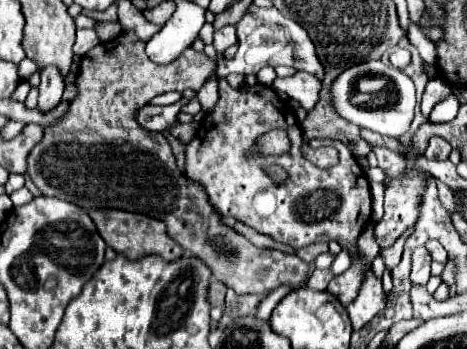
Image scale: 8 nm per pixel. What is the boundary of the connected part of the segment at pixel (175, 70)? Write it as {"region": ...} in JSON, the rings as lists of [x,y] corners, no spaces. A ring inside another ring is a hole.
{"region":[[[122,31],[116,39],[106,41],[90,49],[80,63],[80,73],[76,77],[78,97],[70,103],[70,111],[64,121],[44,131],[42,143],[38,143],[28,155],[28,175],[42,191],[42,195],[58,197],[80,205],[82,209],[122,209],[132,213],[142,213],[154,219],[160,219],[168,227],[168,235],[190,255],[198,257],[208,265],[212,275],[222,281],[226,287],[234,289],[238,295],[248,293],[268,293],[280,285],[300,287],[304,285],[304,271],[308,263],[302,261],[296,253],[282,253],[278,249],[258,249],[248,239],[238,235],[234,229],[228,229],[220,223],[220,215],[208,203],[204,189],[188,181],[184,173],[178,171],[172,149],[160,133],[150,133],[134,121],[134,111],[144,107],[152,97],[170,91],[182,92],[185,89],[199,89],[216,73],[216,61],[186,49],[168,65],[158,65],[148,59],[144,51],[146,43],[136,39],[134,31]]]}

